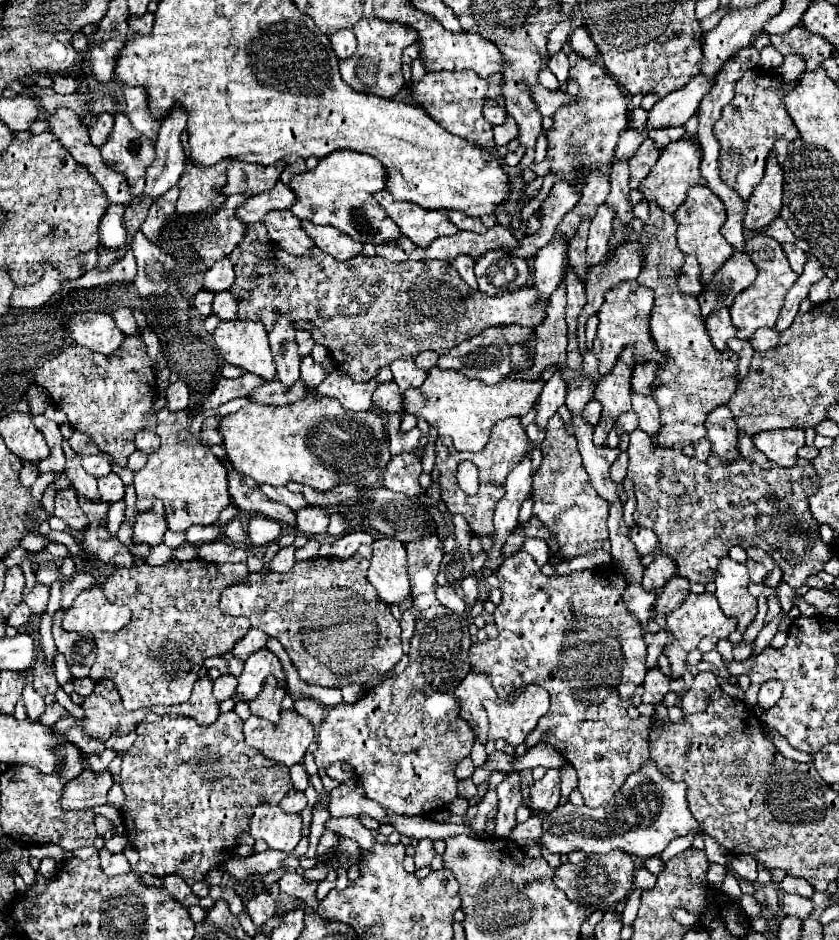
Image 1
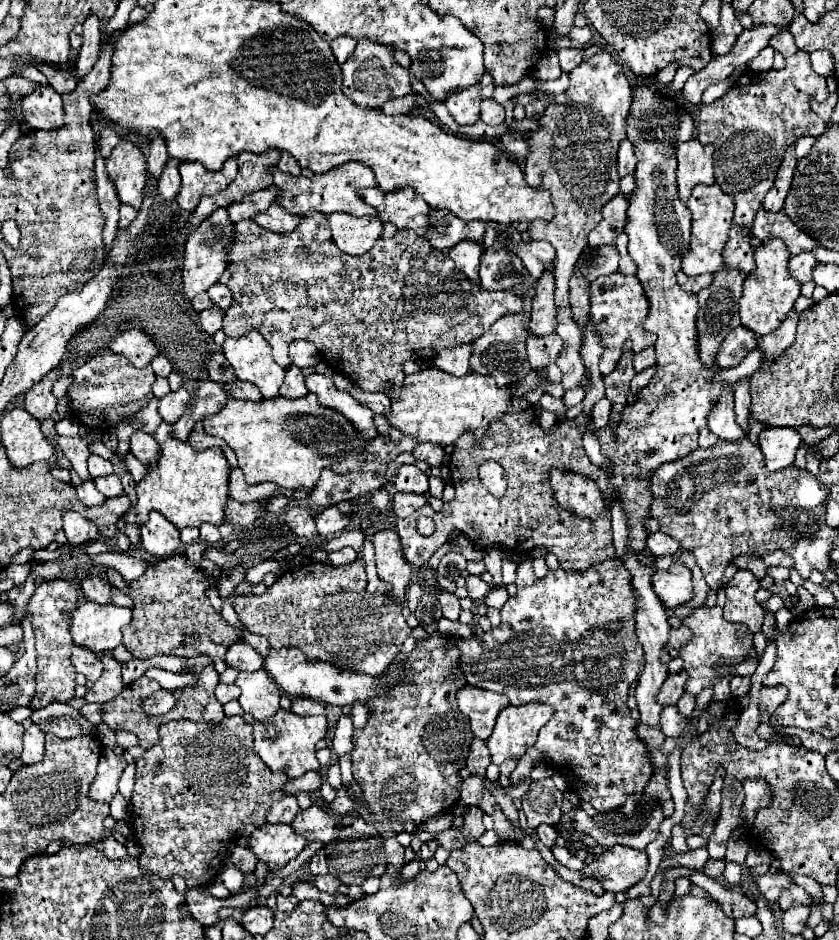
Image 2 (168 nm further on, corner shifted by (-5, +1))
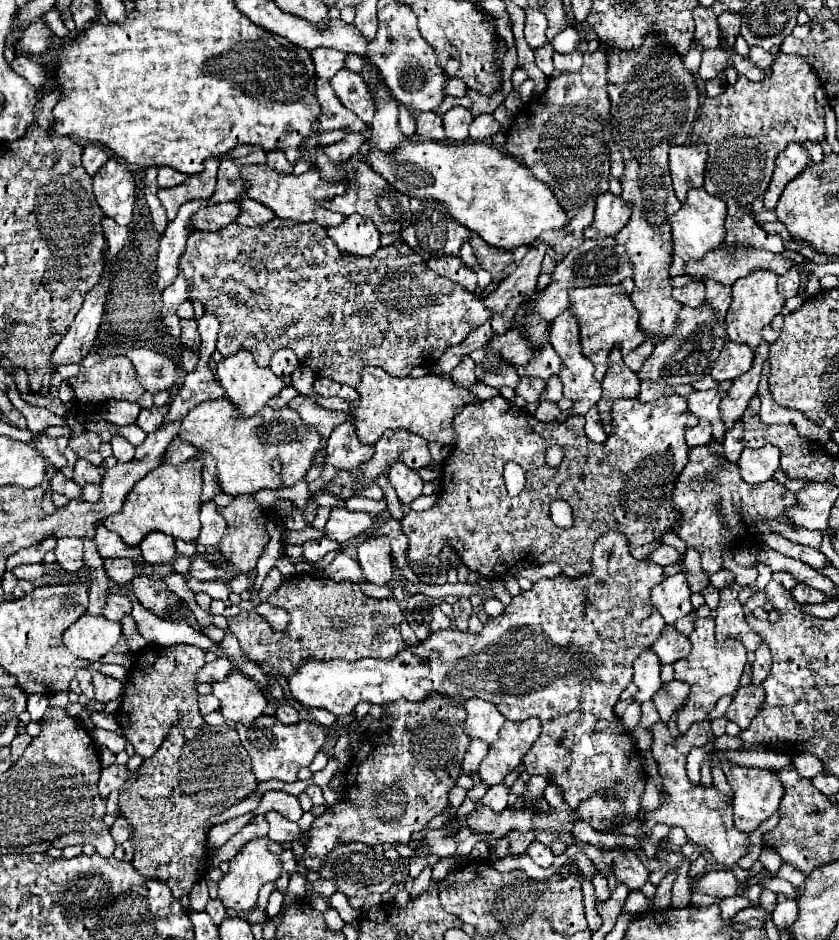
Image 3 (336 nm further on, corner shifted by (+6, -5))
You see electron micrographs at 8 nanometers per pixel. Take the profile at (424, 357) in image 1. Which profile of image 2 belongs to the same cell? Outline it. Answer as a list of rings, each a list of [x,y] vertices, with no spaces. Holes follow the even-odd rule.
[[[461,344],[457,348],[439,352],[435,356],[433,364],[435,364],[435,368],[439,368],[447,374],[463,376],[469,372],[469,356],[471,356],[471,344]]]

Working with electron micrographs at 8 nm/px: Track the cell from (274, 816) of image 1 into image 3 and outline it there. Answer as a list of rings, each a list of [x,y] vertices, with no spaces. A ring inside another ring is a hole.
[[[256,838],[252,842],[248,842],[232,860],[230,860],[230,872],[222,876],[222,880],[218,882],[218,898],[220,902],[234,912],[248,912],[254,908],[256,898],[258,898],[258,890],[266,884],[266,882],[274,882],[280,876],[280,860],[276,854],[272,854],[268,850],[268,838]]]

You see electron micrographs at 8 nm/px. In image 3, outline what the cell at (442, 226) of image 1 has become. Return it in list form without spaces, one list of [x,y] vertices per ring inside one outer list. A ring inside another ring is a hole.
[[[350,158],[344,166],[346,170],[346,194],[336,196],[332,200],[320,200],[320,206],[326,206],[332,212],[340,212],[344,216],[350,214],[362,214],[374,226],[380,230],[380,234],[390,234],[390,232],[402,232],[408,226],[410,220],[410,198],[400,194],[396,188],[392,188],[380,174],[376,174],[366,162],[358,158]]]

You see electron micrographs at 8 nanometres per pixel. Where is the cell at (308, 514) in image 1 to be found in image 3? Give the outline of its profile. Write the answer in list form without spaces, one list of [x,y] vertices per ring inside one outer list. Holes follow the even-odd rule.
[[[334,508],[330,514],[330,520],[324,528],[326,536],[336,542],[348,542],[352,538],[358,538],[360,534],[368,532],[376,522],[376,516],[362,514],[362,512],[350,512],[346,508]]]

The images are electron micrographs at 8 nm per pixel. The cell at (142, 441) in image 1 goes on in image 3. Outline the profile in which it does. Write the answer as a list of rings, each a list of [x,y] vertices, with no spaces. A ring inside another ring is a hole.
[[[114,436],[114,438],[110,440],[110,444],[112,444],[112,448],[114,448],[114,458],[116,458],[118,462],[130,462],[130,460],[134,458],[134,446],[132,446],[128,440],[124,440],[124,438],[120,438],[120,436]]]

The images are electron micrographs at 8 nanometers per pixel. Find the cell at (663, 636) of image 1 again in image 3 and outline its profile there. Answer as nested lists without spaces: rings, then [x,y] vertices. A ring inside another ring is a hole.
[[[664,626],[660,638],[650,646],[650,650],[658,654],[662,664],[674,664],[690,654],[690,640],[674,626]]]

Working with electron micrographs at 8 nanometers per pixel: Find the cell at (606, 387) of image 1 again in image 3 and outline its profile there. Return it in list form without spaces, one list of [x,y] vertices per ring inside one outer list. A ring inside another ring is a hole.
[[[616,344],[610,352],[608,370],[602,380],[602,398],[598,402],[600,420],[604,424],[606,434],[612,434],[612,402],[618,398],[638,398],[640,394],[640,380],[638,374],[628,370],[622,362],[620,346]]]

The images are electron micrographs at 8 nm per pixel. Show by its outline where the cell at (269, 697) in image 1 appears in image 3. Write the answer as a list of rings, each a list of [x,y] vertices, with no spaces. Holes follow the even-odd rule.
[[[232,672],[224,682],[214,682],[210,686],[212,694],[220,700],[222,716],[232,722],[250,724],[268,704],[258,682],[240,672]]]

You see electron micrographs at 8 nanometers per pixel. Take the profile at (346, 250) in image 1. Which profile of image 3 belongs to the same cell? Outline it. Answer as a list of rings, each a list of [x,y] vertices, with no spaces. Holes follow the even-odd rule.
[[[360,214],[348,216],[336,228],[328,228],[328,236],[342,252],[354,256],[372,256],[380,248],[380,232]]]

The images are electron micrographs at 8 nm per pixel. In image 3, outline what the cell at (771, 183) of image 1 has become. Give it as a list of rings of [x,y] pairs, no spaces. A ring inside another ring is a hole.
[[[790,142],[786,146],[786,150],[780,152],[776,158],[776,170],[774,170],[768,190],[764,194],[764,208],[774,210],[786,184],[792,182],[792,178],[796,178],[798,174],[802,174],[810,164],[812,164],[812,158],[810,158],[808,150],[802,144]]]

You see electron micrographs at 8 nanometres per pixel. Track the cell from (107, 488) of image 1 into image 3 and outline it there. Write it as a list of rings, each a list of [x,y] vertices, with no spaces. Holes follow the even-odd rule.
[[[88,484],[82,488],[82,496],[80,500],[86,500],[86,502],[98,502],[100,498],[100,484]]]

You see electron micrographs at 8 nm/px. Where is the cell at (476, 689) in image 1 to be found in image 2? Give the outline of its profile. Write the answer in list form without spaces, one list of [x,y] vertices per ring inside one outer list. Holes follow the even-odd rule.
[[[465,684],[457,692],[457,704],[459,704],[459,710],[471,720],[473,734],[481,740],[487,740],[493,732],[499,710],[505,708],[509,702],[507,702],[507,696],[503,694],[479,690],[471,684]]]

